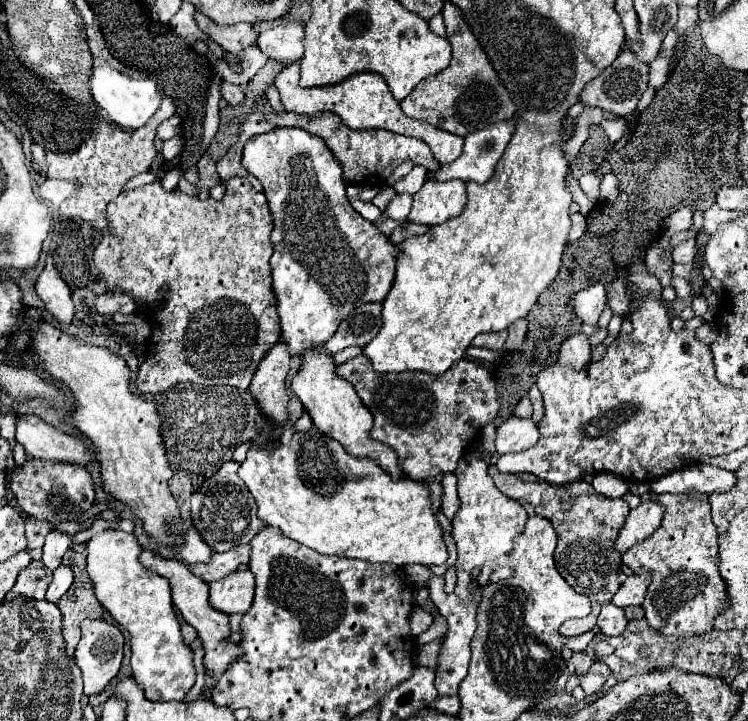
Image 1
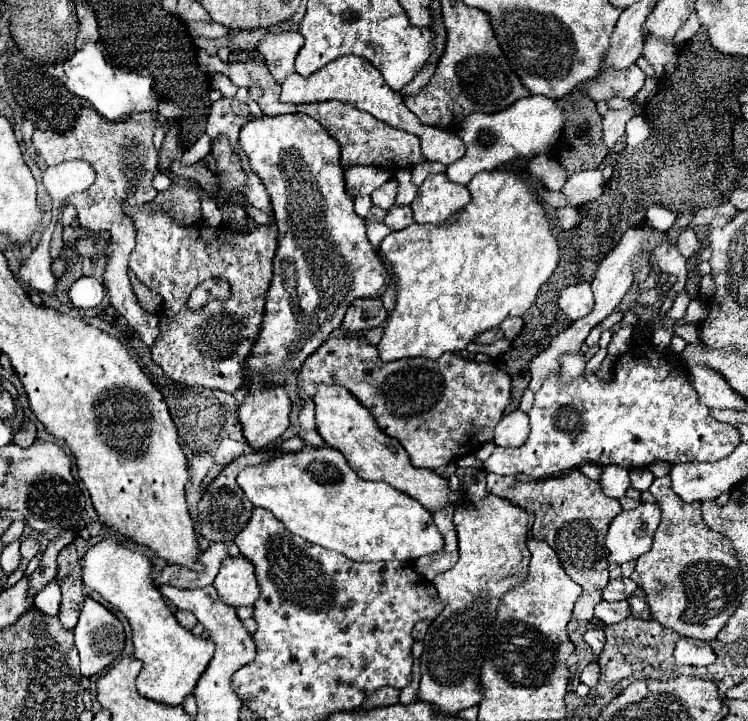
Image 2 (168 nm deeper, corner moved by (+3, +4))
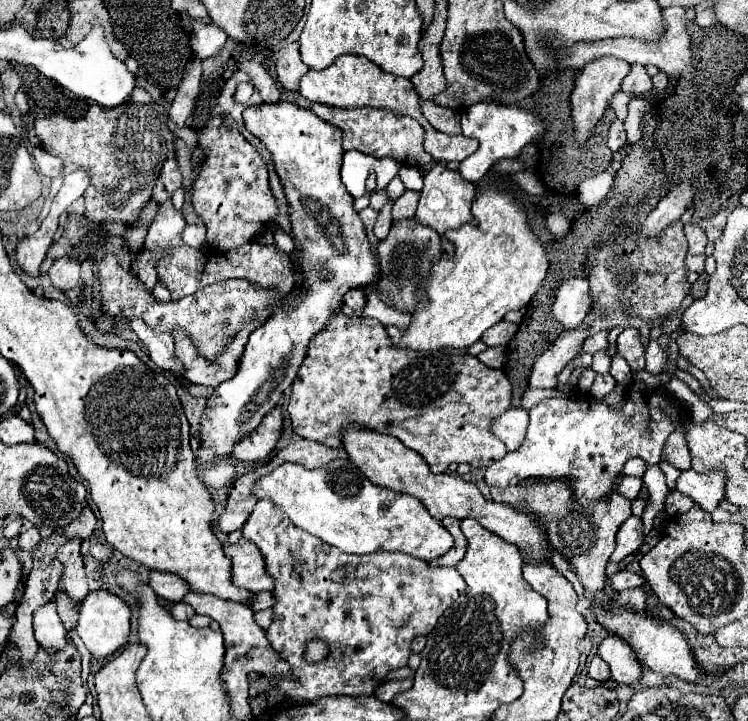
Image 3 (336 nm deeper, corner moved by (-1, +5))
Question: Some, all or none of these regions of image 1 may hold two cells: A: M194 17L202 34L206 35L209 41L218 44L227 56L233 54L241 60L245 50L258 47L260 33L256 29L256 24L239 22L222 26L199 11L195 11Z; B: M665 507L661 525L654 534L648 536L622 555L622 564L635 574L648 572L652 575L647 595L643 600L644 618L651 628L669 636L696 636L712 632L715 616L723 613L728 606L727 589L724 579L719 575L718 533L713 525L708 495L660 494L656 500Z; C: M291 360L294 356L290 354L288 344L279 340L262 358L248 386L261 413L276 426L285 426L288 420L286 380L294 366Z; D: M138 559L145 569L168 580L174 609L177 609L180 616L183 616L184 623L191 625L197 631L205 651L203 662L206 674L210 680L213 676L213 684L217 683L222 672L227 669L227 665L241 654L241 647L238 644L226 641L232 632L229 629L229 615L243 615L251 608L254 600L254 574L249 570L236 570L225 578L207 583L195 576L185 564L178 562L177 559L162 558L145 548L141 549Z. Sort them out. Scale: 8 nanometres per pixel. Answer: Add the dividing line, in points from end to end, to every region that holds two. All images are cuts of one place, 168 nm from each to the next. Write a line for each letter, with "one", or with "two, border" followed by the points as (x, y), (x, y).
A: one
B: one
C: one
D: two, border (208, 583), (208, 602), (215, 609), (228, 615)

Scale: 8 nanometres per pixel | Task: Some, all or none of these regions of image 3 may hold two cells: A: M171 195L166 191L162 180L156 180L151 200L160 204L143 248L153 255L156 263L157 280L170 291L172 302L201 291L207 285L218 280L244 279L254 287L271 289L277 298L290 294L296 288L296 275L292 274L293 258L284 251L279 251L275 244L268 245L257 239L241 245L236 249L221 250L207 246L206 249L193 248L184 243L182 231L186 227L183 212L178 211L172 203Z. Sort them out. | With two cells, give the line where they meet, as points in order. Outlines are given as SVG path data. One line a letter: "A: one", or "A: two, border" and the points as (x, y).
A: one

